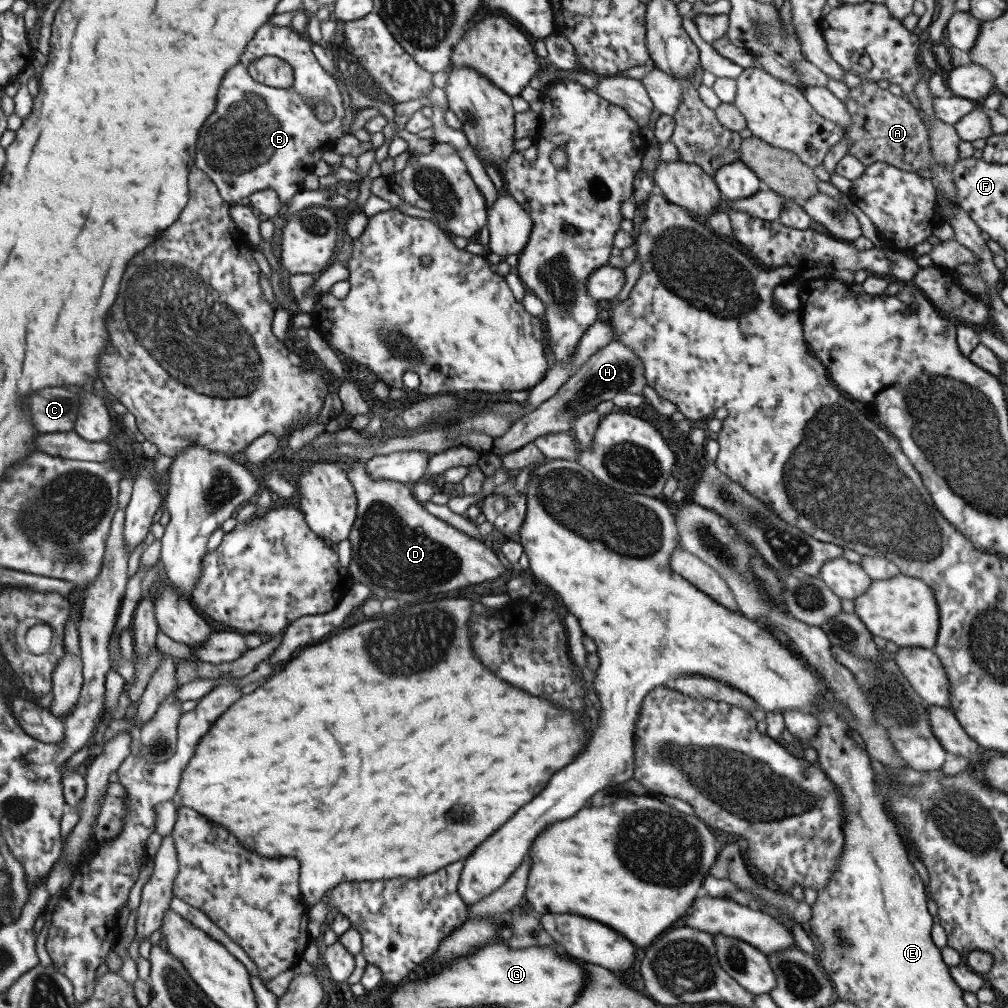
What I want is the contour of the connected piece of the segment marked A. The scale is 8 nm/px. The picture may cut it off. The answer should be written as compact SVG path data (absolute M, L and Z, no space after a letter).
M862 81L858 88L850 89L844 106L850 114L850 125L844 129L844 137L848 145L849 155L858 158L864 167L871 166L877 161L890 162L895 168L903 171L918 172L930 168L930 138L928 130L919 118L916 108L905 97L896 97L888 90L882 90L874 81Z

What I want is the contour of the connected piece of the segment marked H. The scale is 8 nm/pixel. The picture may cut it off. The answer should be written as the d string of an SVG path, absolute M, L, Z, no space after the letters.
M614 338L597 350L594 356L590 356L586 364L558 388L555 395L545 400L536 410L514 421L502 436L493 439L491 452L501 456L514 452L545 434L572 431L575 418L586 411L596 409L600 402L613 400L622 392L642 394L644 386L647 385L644 371L644 362L636 356L635 350Z

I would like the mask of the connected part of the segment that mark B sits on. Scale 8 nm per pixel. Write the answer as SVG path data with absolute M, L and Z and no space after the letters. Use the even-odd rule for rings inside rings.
M270 22L264 23L248 43L238 64L229 68L226 76L222 78L216 110L200 128L200 140L196 144L194 164L214 181L221 198L227 203L240 203L242 198L249 197L254 192L271 188L286 204L294 195L302 191L304 178L314 173L314 166L322 159L322 154L327 150L334 150L338 140L345 135L344 131L340 131L344 117L346 117L346 108L344 108L344 98L340 88L334 77L318 63L312 53L309 39L295 32L291 27L275 27ZM268 55L277 56L290 64L293 70L292 87L271 88L250 77L248 65L253 60ZM322 98L326 98L334 108L334 119L330 122L322 122L314 115L314 106Z

